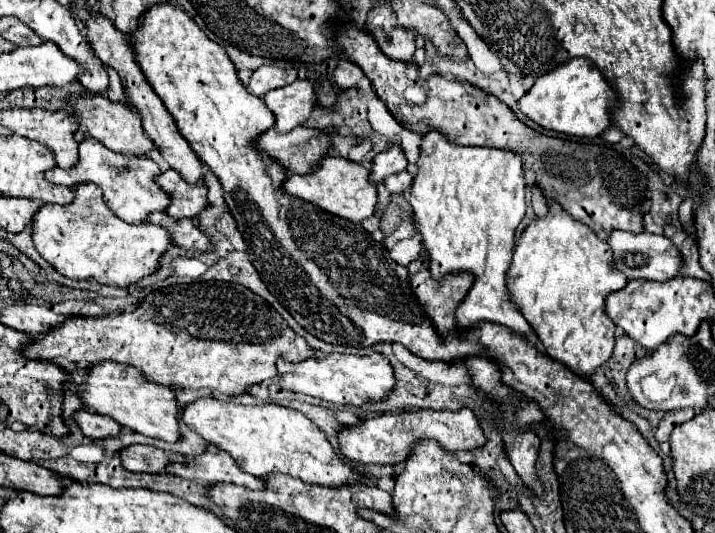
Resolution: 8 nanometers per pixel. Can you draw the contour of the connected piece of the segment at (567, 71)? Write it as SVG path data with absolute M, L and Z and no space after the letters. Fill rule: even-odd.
M570 58L548 74L540 76L536 84L518 100L520 110L546 130L560 134L596 138L610 126L610 112L618 102L618 94L604 82L602 72L592 60Z

